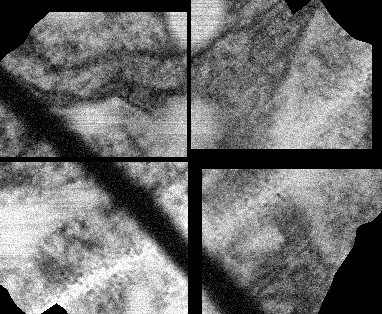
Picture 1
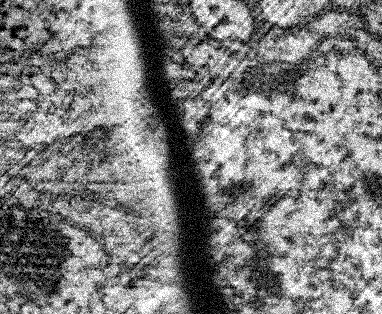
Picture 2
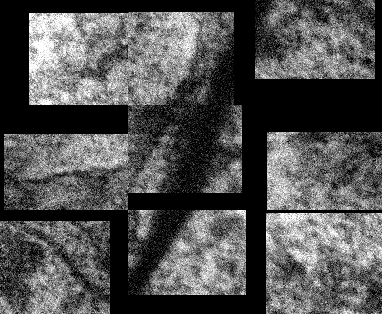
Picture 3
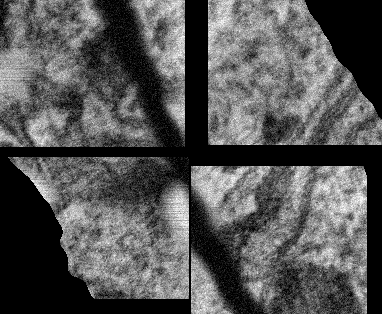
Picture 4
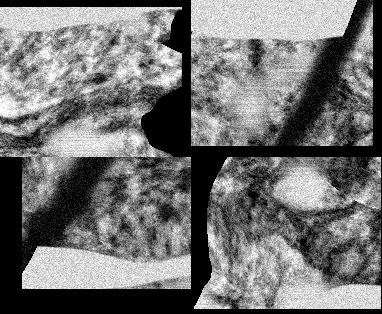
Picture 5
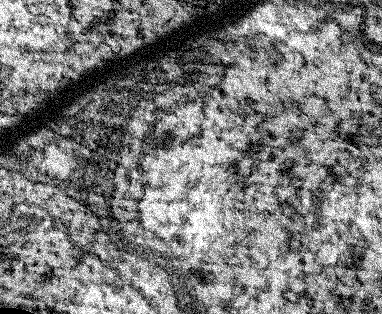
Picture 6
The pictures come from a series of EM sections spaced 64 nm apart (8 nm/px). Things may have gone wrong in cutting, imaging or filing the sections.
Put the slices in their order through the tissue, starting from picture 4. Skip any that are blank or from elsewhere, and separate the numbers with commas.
4, 1, 2, 3, 5, 6

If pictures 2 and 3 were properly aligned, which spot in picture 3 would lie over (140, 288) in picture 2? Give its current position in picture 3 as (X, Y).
(100, 310)

